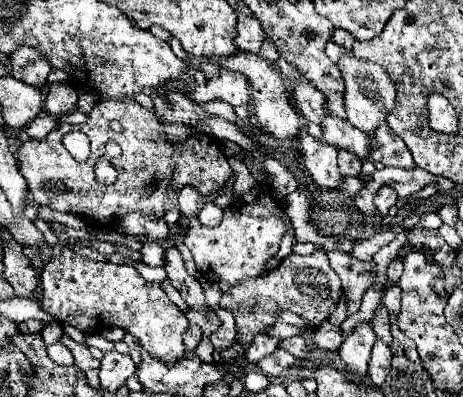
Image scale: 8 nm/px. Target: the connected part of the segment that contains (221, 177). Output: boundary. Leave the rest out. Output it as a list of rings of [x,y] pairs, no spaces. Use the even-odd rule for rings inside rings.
[[[133,99],[99,101],[85,123],[59,125],[47,137],[23,143],[17,161],[19,161],[19,171],[27,179],[29,193],[33,195],[35,203],[47,205],[55,211],[81,215],[89,225],[97,225],[97,223],[113,225],[127,211],[163,215],[165,207],[177,203],[177,195],[181,187],[187,183],[191,183],[203,197],[217,195],[213,203],[223,211],[235,199],[233,193],[221,193],[221,189],[227,185],[231,177],[231,169],[217,139],[187,125],[167,123],[165,119],[157,117],[155,113],[141,107]],[[109,121],[119,121],[123,125],[123,131],[119,133],[123,135],[123,147],[121,147],[121,157],[111,159],[111,163],[119,173],[117,181],[113,185],[101,185],[95,181],[93,165],[101,155],[105,155],[105,143],[115,135],[109,129]],[[73,129],[83,131],[91,139],[91,155],[83,163],[77,163],[61,143],[63,135]],[[153,175],[159,179],[157,189],[151,191],[151,195],[145,195],[147,181]]]

